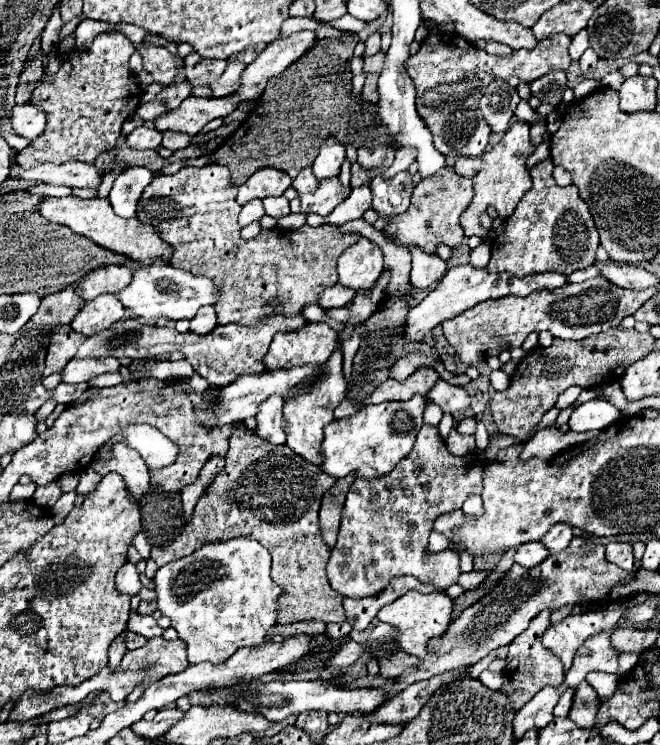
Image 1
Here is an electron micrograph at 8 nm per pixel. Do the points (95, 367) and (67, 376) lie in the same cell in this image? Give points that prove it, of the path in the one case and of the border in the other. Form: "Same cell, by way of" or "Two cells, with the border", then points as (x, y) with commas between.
Same cell, by way of (81, 371)

